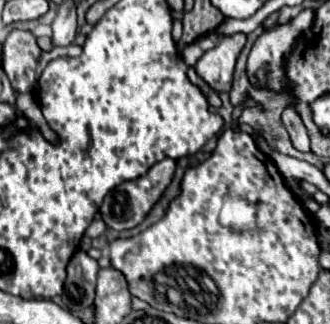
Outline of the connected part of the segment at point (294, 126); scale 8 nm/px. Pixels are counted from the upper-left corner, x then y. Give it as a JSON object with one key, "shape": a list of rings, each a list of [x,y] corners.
{"shape":[[[285,109],[283,111],[283,125],[287,127],[287,131],[291,135],[293,147],[299,149],[299,151],[303,151],[303,153],[309,153],[309,137],[307,137],[307,131],[305,131],[299,115],[293,109]]]}

